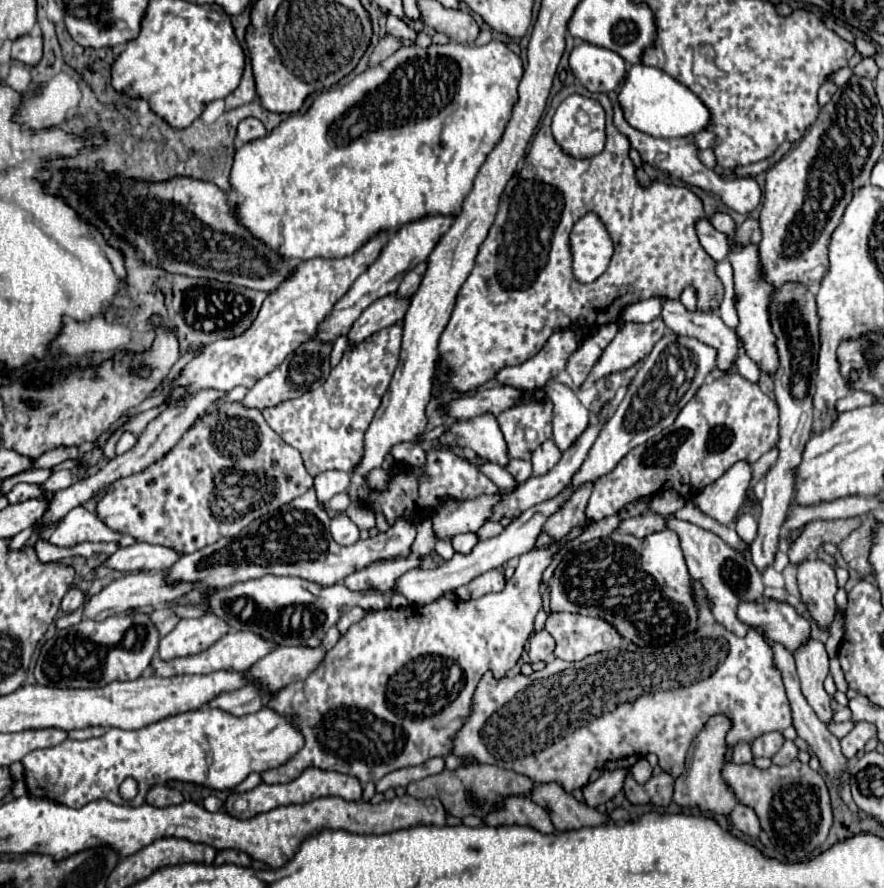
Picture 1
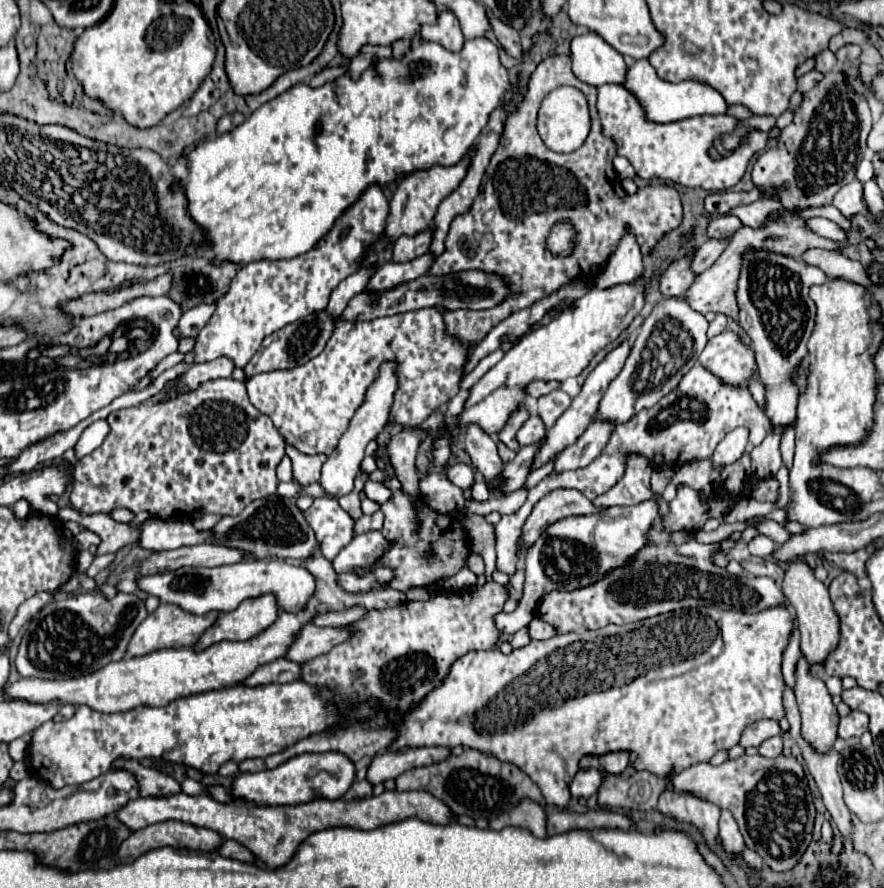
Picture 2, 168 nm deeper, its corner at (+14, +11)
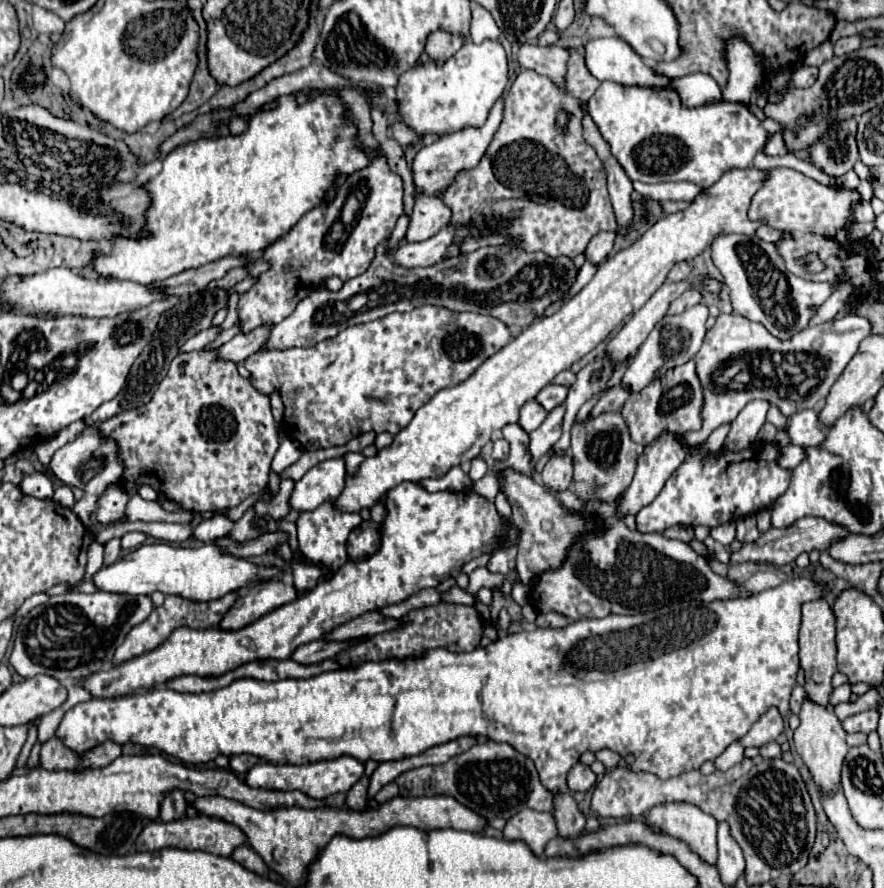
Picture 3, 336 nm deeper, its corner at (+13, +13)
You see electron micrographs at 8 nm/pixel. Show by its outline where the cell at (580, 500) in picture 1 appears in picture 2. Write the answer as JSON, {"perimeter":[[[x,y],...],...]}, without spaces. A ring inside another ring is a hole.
{"perimeter":[[[593,420],[587,430],[577,438],[575,444],[567,446],[555,460],[555,472],[557,470],[577,470],[581,466],[587,466],[593,462],[605,444],[609,442],[609,436],[613,432],[611,420]]]}

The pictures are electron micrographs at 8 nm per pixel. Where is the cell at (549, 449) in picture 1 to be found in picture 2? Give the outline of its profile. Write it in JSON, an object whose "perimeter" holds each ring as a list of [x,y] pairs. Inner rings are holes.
{"perimeter":[[[531,414],[517,432],[517,440],[521,446],[527,446],[529,442],[539,442],[543,436],[545,436],[545,424],[537,414]]]}

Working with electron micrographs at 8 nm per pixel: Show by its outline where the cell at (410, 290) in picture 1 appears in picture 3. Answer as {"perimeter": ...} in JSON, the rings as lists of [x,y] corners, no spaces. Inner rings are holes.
{"perimeter":[[[418,196],[414,204],[414,212],[408,224],[406,240],[408,242],[422,242],[430,236],[438,234],[444,226],[450,224],[450,208],[436,196]]]}

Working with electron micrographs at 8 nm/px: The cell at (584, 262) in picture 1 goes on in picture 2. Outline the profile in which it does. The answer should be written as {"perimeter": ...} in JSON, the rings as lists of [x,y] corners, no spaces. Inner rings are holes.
{"perimeter":[[[555,226],[549,236],[549,248],[553,254],[569,254],[569,246],[573,246],[573,230],[569,230],[569,226]]]}

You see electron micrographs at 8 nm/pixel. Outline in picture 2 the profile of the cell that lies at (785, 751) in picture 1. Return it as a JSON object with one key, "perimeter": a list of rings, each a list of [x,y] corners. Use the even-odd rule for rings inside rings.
{"perimeter":[[[773,736],[773,738],[767,738],[761,746],[759,746],[759,754],[765,756],[765,758],[775,758],[779,756],[783,750],[783,740],[781,736]]]}

